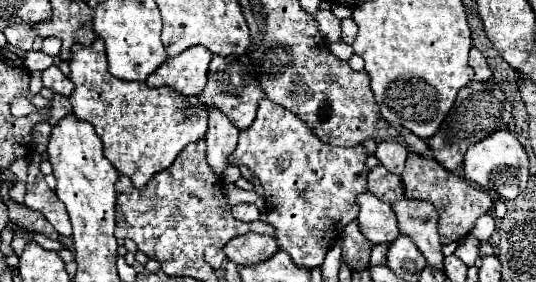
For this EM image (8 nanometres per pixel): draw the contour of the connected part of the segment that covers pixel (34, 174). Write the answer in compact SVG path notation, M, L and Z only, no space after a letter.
M32 153L28 157L28 179L26 179L26 197L24 203L40 211L60 235L72 235L72 225L66 213L66 207L56 197L56 193L46 185L44 173L40 171L40 155Z

